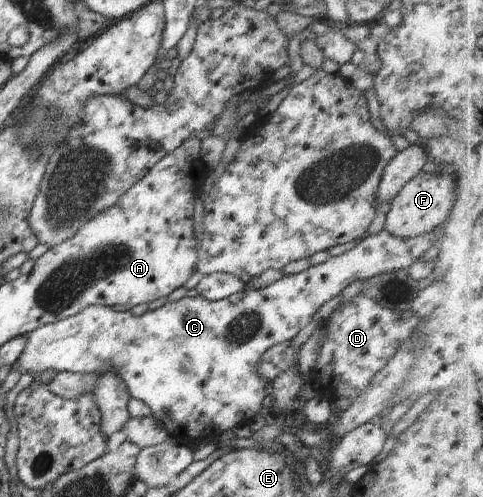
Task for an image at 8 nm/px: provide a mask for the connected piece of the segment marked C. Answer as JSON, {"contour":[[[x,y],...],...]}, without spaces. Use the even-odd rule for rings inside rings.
{"contour":[[[442,225],[437,226],[434,230],[428,231],[423,235],[404,240],[399,236],[391,235],[387,230],[381,230],[376,234],[370,234],[369,237],[362,239],[353,249],[344,252],[341,255],[328,258],[325,262],[316,266],[309,266],[305,271],[289,274],[276,282],[269,284],[264,288],[249,288],[247,285],[243,291],[230,295],[228,298],[212,302],[201,296],[186,296],[177,301],[167,302],[163,306],[147,310],[140,316],[135,316],[131,310],[124,312],[117,312],[109,306],[87,306],[76,314],[69,317],[57,320],[52,324],[41,326],[33,330],[28,335],[28,342],[25,349],[19,356],[19,373],[20,375],[25,372],[31,373],[37,377],[43,370],[56,370],[57,372],[71,372],[71,373],[96,373],[104,374],[105,372],[114,372],[117,377],[120,377],[126,385],[130,398],[141,399],[147,407],[151,408],[151,415],[168,431],[171,437],[174,437],[180,445],[188,446],[192,443],[202,441],[204,438],[209,439],[212,436],[218,436],[235,426],[248,425],[257,414],[264,411],[261,406],[261,401],[265,399],[265,386],[268,381],[258,374],[258,363],[261,356],[269,351],[274,345],[291,342],[294,337],[299,335],[299,331],[303,329],[310,321],[312,321],[313,314],[323,303],[327,303],[329,299],[337,297],[353,281],[365,281],[371,279],[373,276],[381,275],[385,272],[392,272],[397,270],[407,270],[410,265],[413,265],[417,260],[428,257],[434,252],[434,243],[437,242],[437,235],[443,231]]]}

